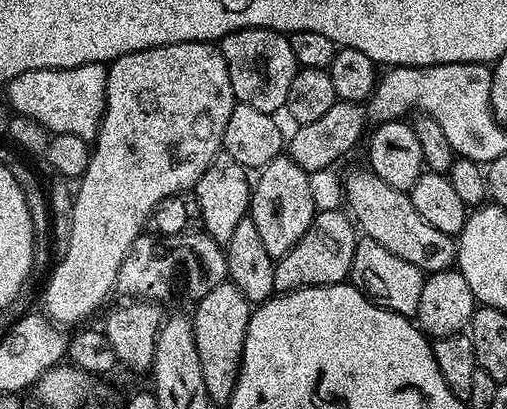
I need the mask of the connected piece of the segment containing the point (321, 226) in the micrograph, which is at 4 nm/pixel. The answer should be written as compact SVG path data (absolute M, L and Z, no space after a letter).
M329 208L318 211L313 217L311 226L307 226L307 234L287 250L274 263L274 293L294 292L300 288L314 288L324 284L343 284L349 280L351 262L355 258L355 246L359 239L358 229L354 221L344 211L336 212Z

